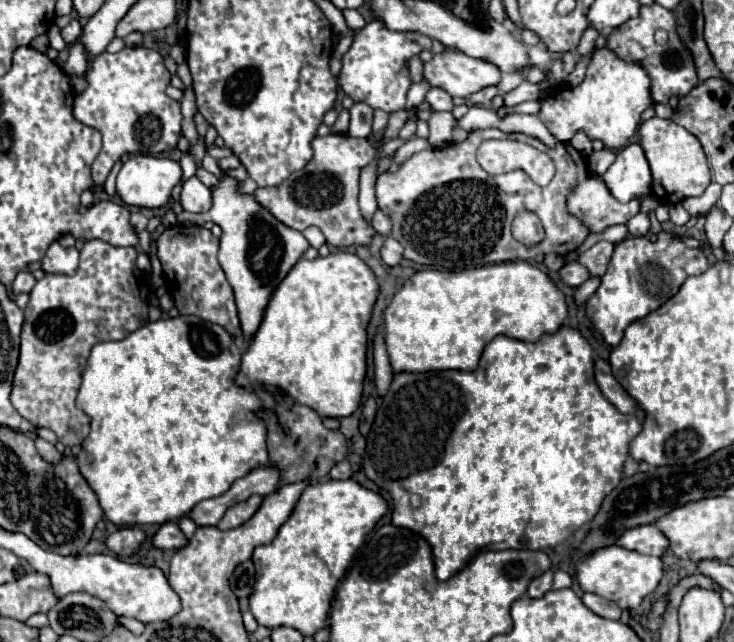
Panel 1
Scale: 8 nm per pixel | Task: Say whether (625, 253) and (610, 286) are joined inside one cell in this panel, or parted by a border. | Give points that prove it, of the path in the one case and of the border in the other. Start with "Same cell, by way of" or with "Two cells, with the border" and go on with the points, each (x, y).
Same cell, by way of (619, 267)

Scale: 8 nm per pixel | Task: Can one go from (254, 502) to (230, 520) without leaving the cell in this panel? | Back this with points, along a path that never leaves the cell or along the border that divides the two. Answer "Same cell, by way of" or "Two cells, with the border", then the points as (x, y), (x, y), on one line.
Same cell, by way of (232, 514)

